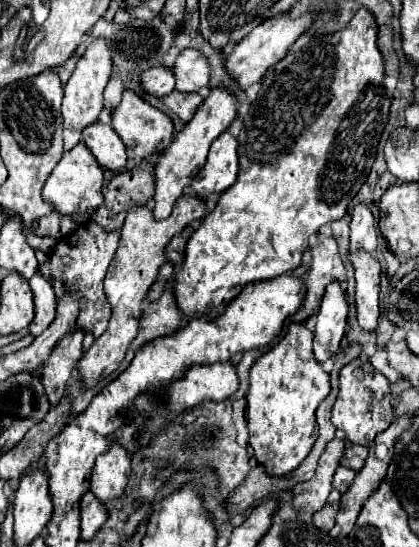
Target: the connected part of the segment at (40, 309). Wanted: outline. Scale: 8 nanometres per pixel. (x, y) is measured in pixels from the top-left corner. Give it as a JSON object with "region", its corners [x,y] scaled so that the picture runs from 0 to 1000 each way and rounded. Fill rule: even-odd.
{"region":[[[86,495],[76,510],[67,510],[76,539],[81,539],[81,583],[72,590],[72,609],[95,612],[134,580],[134,539],[124,521]]]}

